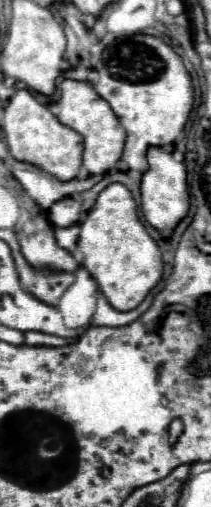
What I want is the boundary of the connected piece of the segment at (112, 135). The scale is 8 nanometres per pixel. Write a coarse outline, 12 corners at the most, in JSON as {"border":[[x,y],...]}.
{"border":[[90,82],[60,84],[58,120],[84,136],[84,168],[104,174],[126,132]]}

